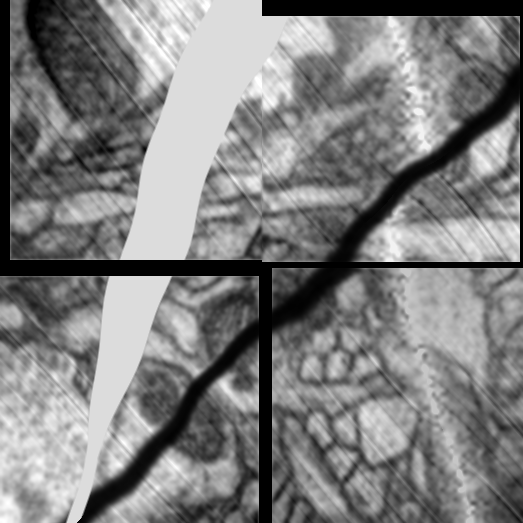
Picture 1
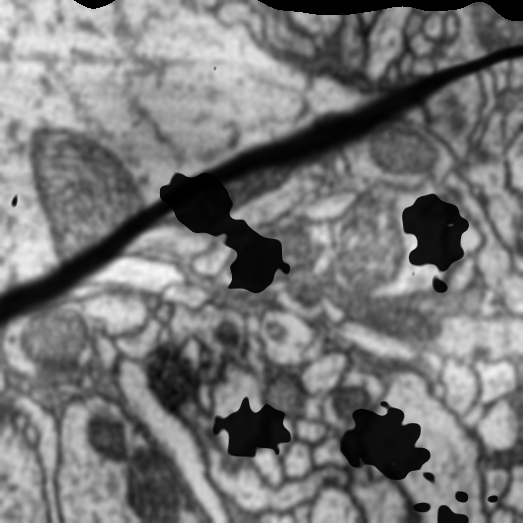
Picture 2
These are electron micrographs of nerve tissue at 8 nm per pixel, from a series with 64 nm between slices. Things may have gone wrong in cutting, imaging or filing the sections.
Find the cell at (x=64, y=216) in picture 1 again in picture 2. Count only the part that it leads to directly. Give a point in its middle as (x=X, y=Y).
(x=137, y=272)

